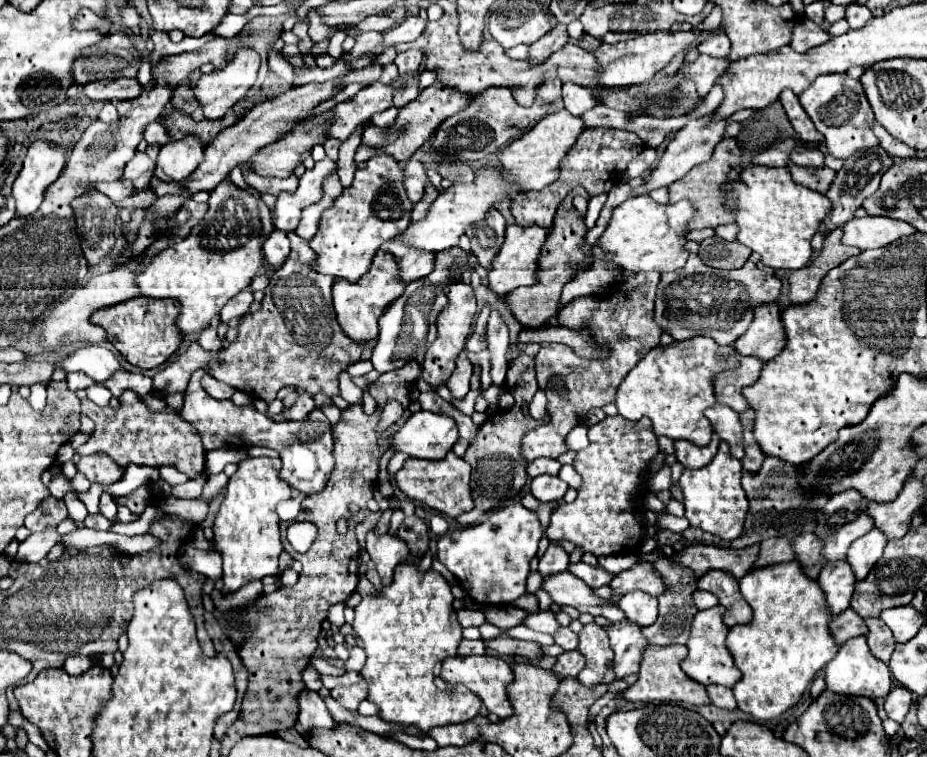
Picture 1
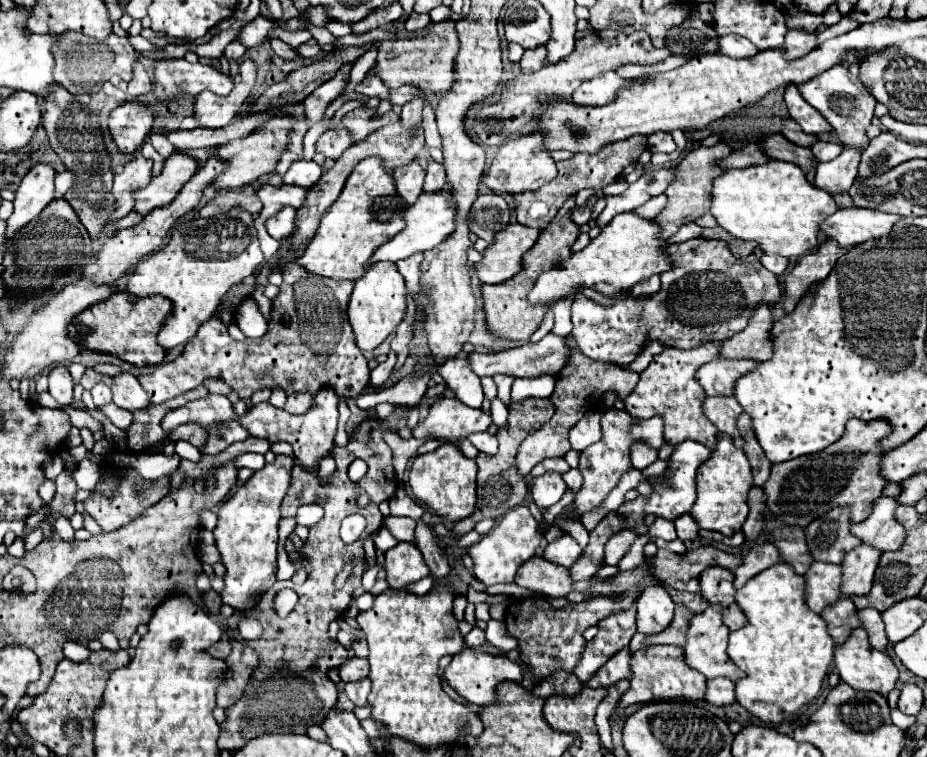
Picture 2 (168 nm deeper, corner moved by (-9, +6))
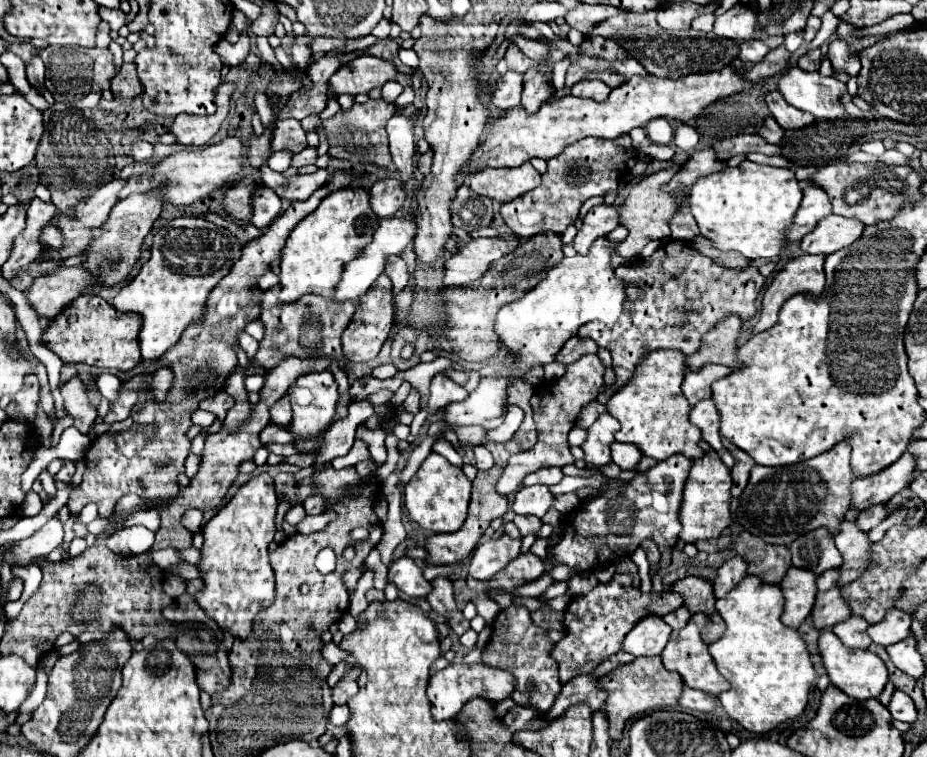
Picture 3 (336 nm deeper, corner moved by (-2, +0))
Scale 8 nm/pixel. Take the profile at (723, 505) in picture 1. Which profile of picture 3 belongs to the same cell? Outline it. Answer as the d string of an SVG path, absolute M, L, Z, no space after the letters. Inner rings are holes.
M715 451L705 453L701 459L693 461L691 473L687 477L683 489L683 503L681 503L681 533L679 539L685 543L695 543L699 539L717 539L723 529L733 525L733 517L729 511L731 505L731 469L723 465Z

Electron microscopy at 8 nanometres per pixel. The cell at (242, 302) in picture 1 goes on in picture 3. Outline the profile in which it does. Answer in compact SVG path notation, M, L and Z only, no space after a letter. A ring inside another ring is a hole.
M239 331L239 345L247 351L247 357L253 357L253 353L257 351L257 341L245 331Z

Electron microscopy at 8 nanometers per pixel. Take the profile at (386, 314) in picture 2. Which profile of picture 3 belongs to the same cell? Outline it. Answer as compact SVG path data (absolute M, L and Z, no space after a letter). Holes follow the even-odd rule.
M371 287L365 295L359 297L359 305L355 315L351 317L349 325L345 327L343 335L341 335L341 343L343 343L343 353L349 361L371 361L377 357L381 345L385 343L385 339L389 337L391 329L393 329L393 291L391 287Z

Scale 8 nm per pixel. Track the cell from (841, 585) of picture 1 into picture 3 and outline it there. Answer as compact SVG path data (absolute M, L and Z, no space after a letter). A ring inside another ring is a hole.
M791 567L785 581L779 585L785 595L785 611L781 621L797 629L813 609L813 601L817 597L817 577L809 569Z

